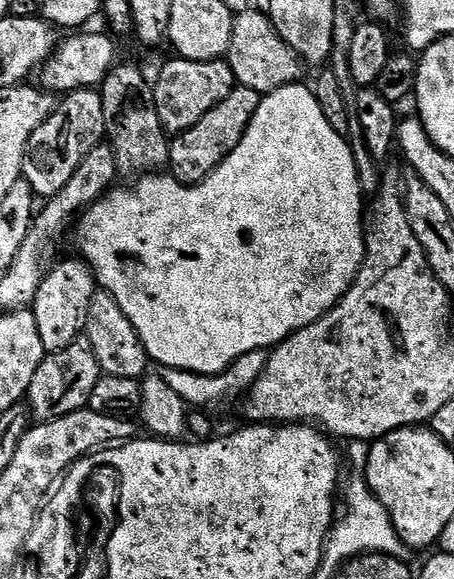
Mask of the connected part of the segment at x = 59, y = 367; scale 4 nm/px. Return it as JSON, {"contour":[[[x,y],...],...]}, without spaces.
{"contour":[[[77,342],[66,346],[66,350],[49,352],[45,355],[42,366],[38,366],[34,382],[30,382],[28,387],[27,407],[31,415],[40,422],[85,411],[90,394],[94,394],[94,386],[98,386],[101,375],[98,358],[94,358],[94,350],[87,342]]]}

